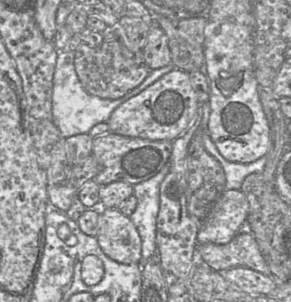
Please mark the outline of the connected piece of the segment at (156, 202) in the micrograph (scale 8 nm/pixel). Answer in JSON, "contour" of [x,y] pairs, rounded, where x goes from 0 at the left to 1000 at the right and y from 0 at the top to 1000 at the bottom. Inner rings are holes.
{"contour":[[[577,546],[515,593],[457,616],[471,682],[443,722],[481,775],[495,858],[540,848],[536,738],[550,685],[550,616],[574,573]]]}

